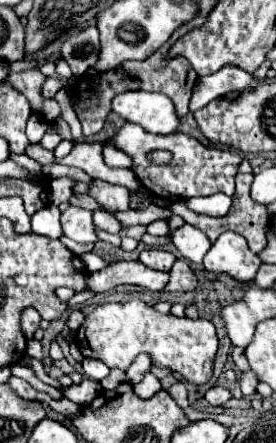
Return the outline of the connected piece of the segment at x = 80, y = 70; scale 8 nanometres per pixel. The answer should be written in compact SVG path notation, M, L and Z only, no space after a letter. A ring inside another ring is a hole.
M87 27L81 33L67 37L61 47L61 55L71 65L73 75L83 75L87 69L95 67L99 59L97 27Z

